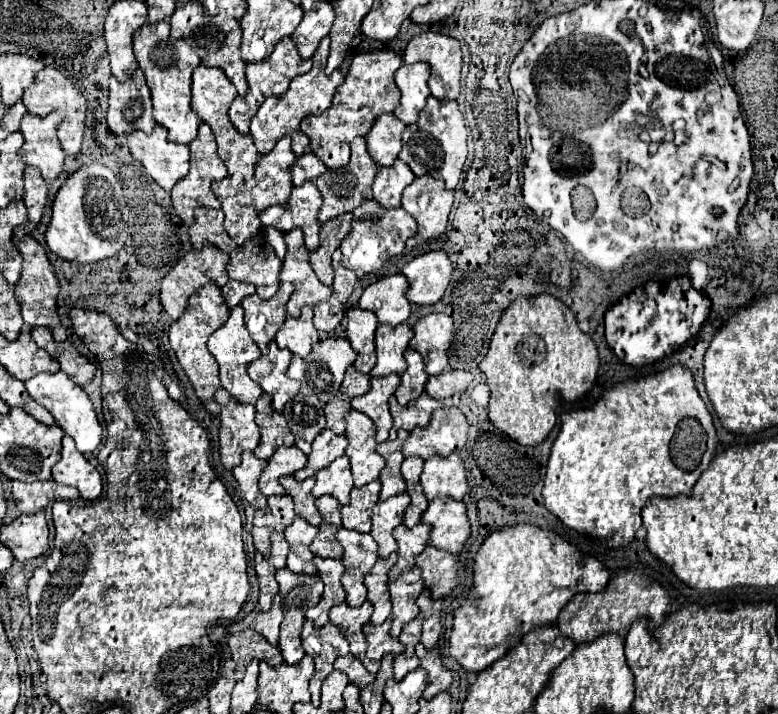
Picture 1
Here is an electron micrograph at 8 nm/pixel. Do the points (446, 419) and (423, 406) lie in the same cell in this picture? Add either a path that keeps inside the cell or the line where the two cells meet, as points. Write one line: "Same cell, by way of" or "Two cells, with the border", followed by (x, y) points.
Two cells, with the border (410, 433), (416, 427), (427, 429), (429, 422), (432, 420), (432, 415), (434, 414), (434, 411), (444, 408)

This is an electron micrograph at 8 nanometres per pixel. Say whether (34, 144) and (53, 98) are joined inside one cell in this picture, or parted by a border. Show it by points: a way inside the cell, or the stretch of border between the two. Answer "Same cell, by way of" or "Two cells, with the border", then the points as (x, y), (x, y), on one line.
Two cells, with the border (28, 113), (42, 117), (47, 116), (53, 111), (61, 111), (64, 114), (65, 119), (59, 124), (56, 133), (66, 155)

